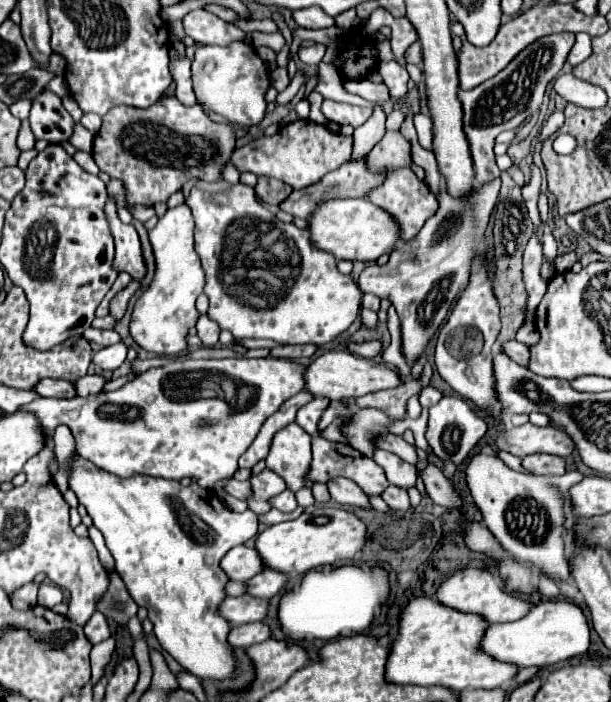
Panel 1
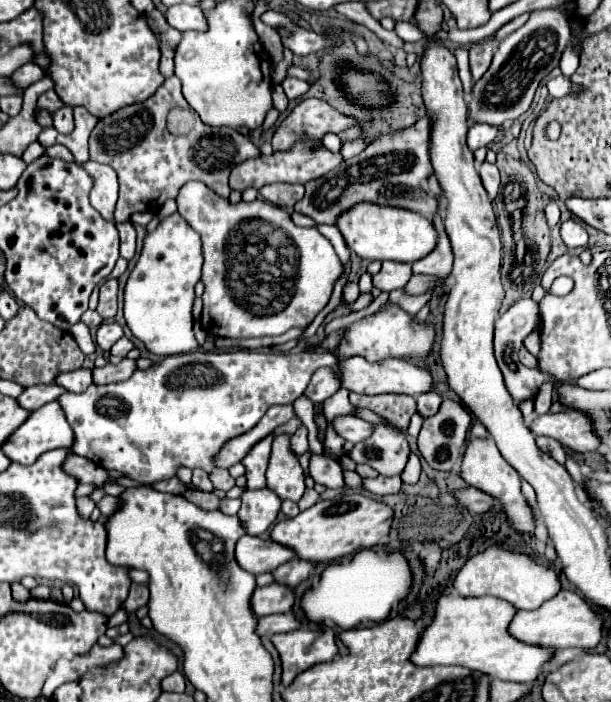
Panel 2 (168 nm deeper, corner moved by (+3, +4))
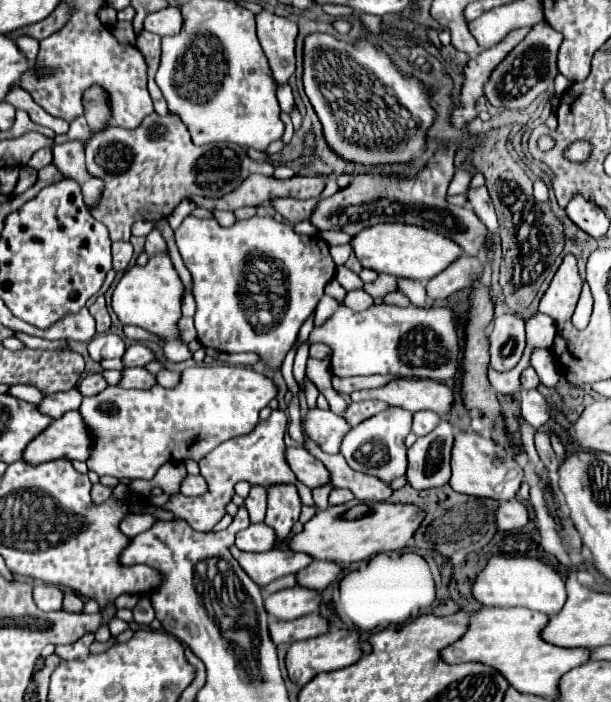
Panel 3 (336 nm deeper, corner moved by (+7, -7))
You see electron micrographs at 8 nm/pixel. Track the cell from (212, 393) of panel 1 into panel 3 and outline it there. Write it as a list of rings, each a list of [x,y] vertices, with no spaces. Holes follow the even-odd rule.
[[[194,365],[182,371],[180,383],[172,389],[154,385],[150,389],[120,389],[106,387],[94,397],[84,397],[80,405],[82,421],[92,437],[90,457],[86,461],[90,471],[102,475],[112,475],[116,479],[152,479],[156,471],[168,461],[200,461],[220,443],[248,435],[258,425],[258,413],[272,399],[276,399],[278,387],[272,379],[256,373],[248,367],[238,365]]]

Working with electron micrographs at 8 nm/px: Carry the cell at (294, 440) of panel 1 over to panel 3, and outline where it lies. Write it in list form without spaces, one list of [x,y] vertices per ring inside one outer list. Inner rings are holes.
[[[276,483],[268,487],[268,513],[266,523],[276,531],[278,539],[286,539],[292,531],[292,525],[298,521],[300,515],[300,497],[294,485]]]

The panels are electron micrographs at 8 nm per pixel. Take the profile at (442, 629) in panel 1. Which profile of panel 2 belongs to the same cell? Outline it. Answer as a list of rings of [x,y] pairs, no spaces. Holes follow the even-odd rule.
[[[442,596],[436,606],[434,622],[422,632],[422,640],[412,654],[416,666],[466,666],[484,672],[492,678],[512,682],[534,682],[542,666],[552,660],[552,648],[536,648],[534,644],[520,644],[508,632],[508,624],[516,616],[516,608],[492,596]]]

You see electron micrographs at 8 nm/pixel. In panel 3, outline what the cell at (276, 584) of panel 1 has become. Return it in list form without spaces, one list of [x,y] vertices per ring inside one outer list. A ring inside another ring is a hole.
[[[312,561],[308,567],[300,569],[296,573],[296,583],[304,589],[312,589],[312,591],[322,591],[326,589],[336,575],[342,571],[342,567],[338,563],[320,563],[320,561]]]

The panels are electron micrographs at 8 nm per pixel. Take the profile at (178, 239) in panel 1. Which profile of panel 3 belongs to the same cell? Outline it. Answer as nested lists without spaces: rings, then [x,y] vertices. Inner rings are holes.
[[[156,253],[150,255],[144,267],[130,267],[122,279],[118,281],[114,295],[112,295],[112,309],[124,325],[134,325],[150,331],[162,339],[160,343],[165,357],[175,363],[182,363],[192,359],[192,351],[180,337],[178,321],[182,317],[182,295],[184,285],[172,265],[170,253]]]

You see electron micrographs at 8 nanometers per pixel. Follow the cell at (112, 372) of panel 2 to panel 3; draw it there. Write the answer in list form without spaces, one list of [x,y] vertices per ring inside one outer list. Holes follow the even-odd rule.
[[[132,367],[132,369],[122,369],[122,379],[120,379],[120,387],[122,389],[144,389],[144,387],[152,387],[154,375],[148,373],[144,367]]]

